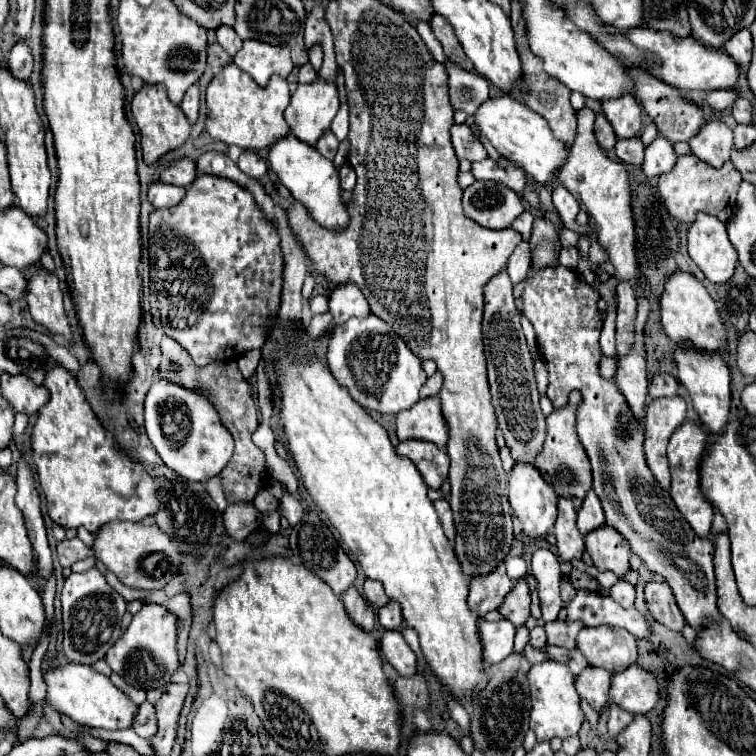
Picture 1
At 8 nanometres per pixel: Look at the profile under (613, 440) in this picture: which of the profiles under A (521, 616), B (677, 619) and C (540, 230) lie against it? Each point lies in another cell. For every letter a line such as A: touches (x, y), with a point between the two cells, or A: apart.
A: apart
B: touches (676, 601)
C: touches (546, 266)

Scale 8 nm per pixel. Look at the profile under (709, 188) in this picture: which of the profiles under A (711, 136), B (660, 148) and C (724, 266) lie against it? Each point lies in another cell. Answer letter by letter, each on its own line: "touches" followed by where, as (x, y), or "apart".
A: touches (707, 162)
B: touches (669, 170)
C: touches (707, 213)

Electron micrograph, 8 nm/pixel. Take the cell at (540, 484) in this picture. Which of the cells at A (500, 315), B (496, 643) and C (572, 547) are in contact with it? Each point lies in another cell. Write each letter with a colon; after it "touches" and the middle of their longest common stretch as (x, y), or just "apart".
A: touches (523, 462)
B: apart
C: touches (556, 514)

